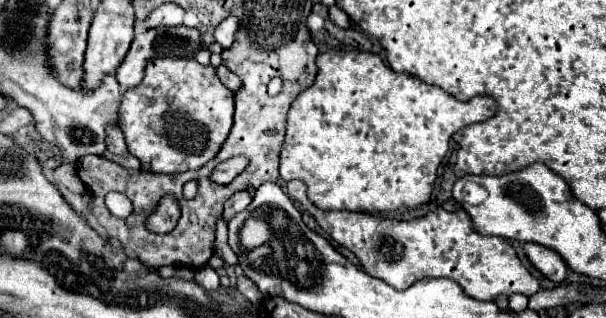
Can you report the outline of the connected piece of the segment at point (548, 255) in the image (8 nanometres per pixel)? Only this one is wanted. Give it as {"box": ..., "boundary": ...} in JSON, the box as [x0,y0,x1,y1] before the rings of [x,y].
{"box":[523,243,567,283],"boundary":[[[525,243],[523,245],[525,249],[525,255],[527,259],[533,263],[533,267],[545,275],[547,279],[555,281],[555,283],[561,283],[567,275],[567,265],[565,261],[551,249],[543,247],[543,245],[533,245],[533,243]]]}

